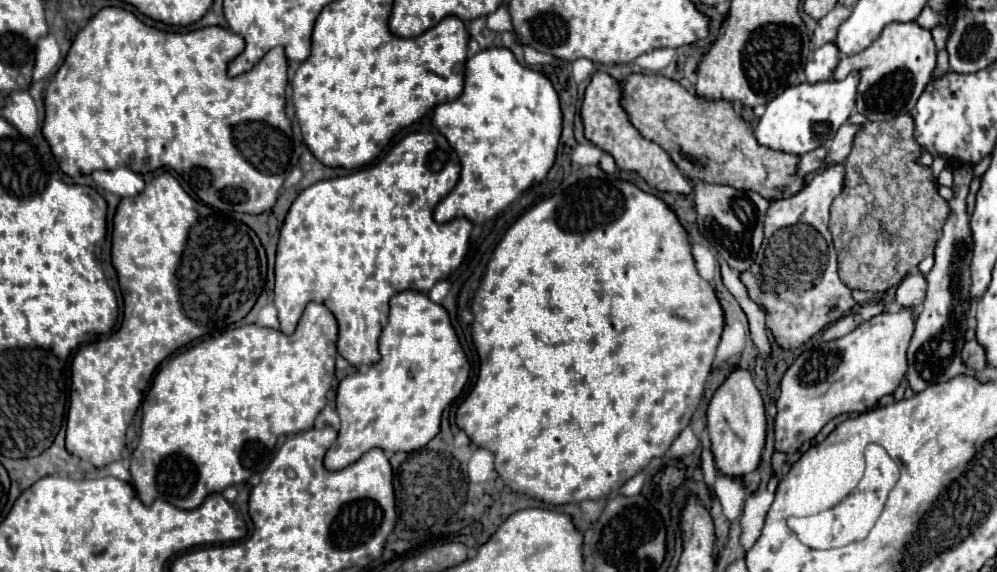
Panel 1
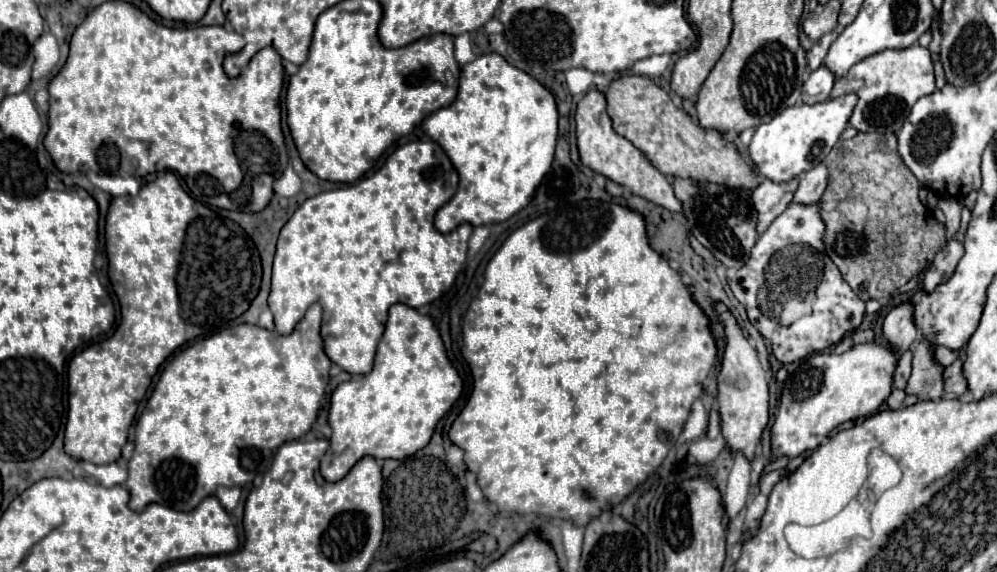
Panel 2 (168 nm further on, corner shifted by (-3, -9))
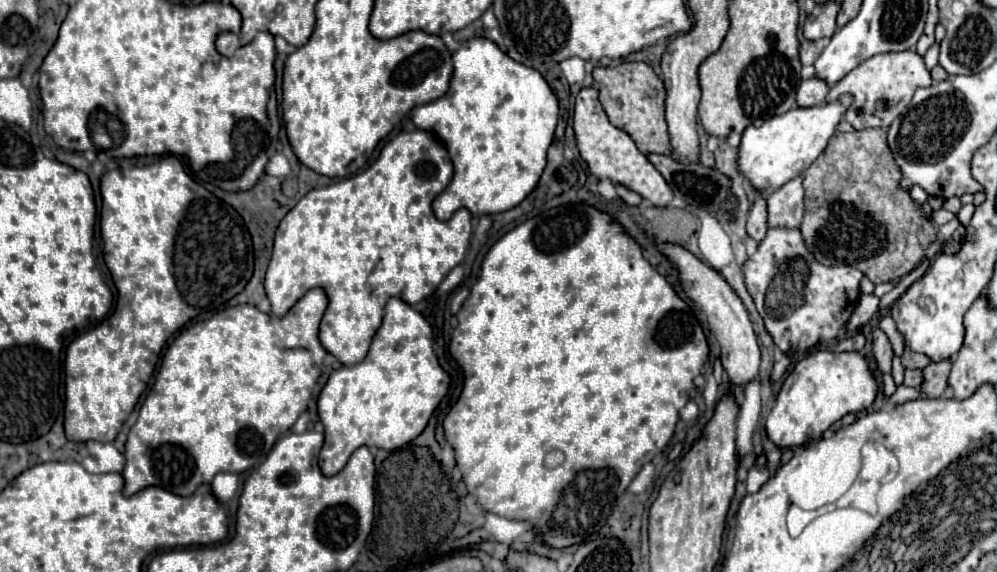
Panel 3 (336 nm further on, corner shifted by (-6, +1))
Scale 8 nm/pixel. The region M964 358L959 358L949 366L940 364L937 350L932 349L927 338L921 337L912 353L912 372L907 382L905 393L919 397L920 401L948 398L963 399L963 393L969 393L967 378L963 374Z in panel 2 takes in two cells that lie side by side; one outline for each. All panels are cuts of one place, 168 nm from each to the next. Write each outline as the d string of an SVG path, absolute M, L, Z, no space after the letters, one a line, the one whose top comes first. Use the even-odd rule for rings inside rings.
M921 337L912 353L912 372L905 393L919 397L920 401L946 397L944 371L937 350L932 349L927 338Z
M962 357L945 368L945 393L948 398L963 399L963 393L969 393L967 378L963 374L963 362Z

